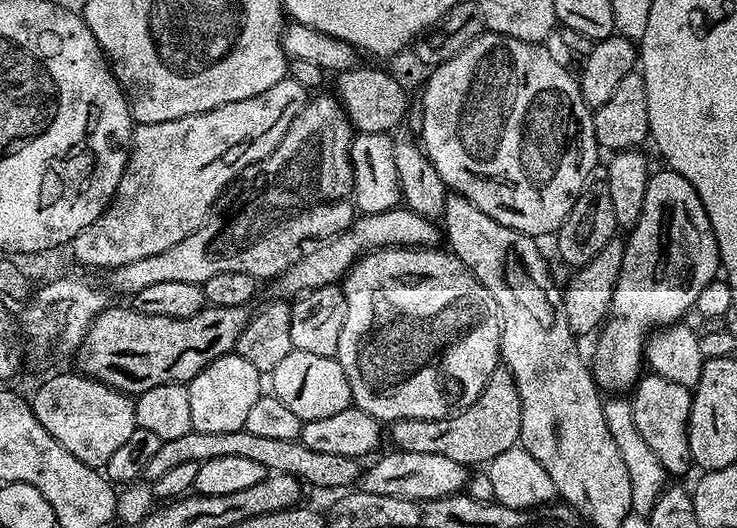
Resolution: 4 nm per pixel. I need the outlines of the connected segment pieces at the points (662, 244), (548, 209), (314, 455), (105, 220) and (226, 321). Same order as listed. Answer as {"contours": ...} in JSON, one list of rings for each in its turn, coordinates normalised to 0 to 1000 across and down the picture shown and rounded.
{"contours":[[[[910,322],[900,324],[886,324],[879,335],[871,405],[851,441],[852,464],[847,470],[847,487],[840,487],[839,492],[841,517],[836,528],[828,597],[807,638],[809,684],[805,680],[801,695],[810,729],[825,746],[847,746],[847,741],[851,744],[862,729],[871,710],[868,689],[871,697],[875,688],[874,659],[879,638],[887,625],[927,608],[928,597],[943,585],[947,557],[953,557],[954,545],[965,530],[973,528],[977,508],[977,475],[969,436],[963,428],[963,413],[953,390],[953,375],[947,375],[947,360],[942,360],[942,352],[936,352],[936,345],[925,337],[925,330]]],[[[661,57],[653,61],[649,72],[643,72],[643,80],[638,80],[638,87],[616,102],[616,110],[611,110],[602,121],[590,123],[588,136],[592,138],[582,148],[581,161],[575,167],[575,222],[570,227],[573,241],[582,242],[592,256],[582,261],[578,286],[586,301],[586,313],[597,320],[602,354],[617,369],[631,371],[638,383],[643,383],[643,390],[649,390],[654,405],[665,405],[665,413],[681,420],[681,428],[692,428],[723,451],[734,451],[733,447],[741,445],[742,439],[744,445],[753,441],[768,413],[768,405],[773,405],[779,383],[787,371],[787,362],[792,358],[805,322],[811,314],[809,303],[811,275],[803,229],[805,206],[798,205],[790,186],[786,150],[780,142],[775,144],[741,93],[738,83],[708,80],[703,72],[692,72]]],[[[328,809],[301,822],[262,814],[247,822],[247,830],[231,830],[221,835],[209,858],[209,867],[204,867],[194,907],[209,913],[214,905],[220,905],[220,898],[225,898],[225,890],[232,890],[235,883],[247,883],[247,875],[273,879],[285,875],[285,867],[308,866],[341,867],[343,875],[350,875],[357,883],[360,896],[400,902],[414,919],[425,917],[429,924],[476,926],[487,911],[491,892],[490,873],[480,866],[465,866],[463,860],[437,860],[436,854],[421,852],[407,833],[354,830],[351,822],[339,822]]],[[[388,148],[366,163],[366,170],[345,178],[345,186],[328,186],[328,193],[312,193],[284,212],[231,231],[185,235],[160,360],[147,384],[147,396],[98,453],[95,475],[99,489],[119,508],[151,511],[168,504],[171,496],[187,496],[187,489],[220,481],[220,473],[231,473],[231,466],[242,466],[247,451],[263,443],[263,436],[277,426],[277,415],[296,375],[305,369],[309,350],[327,326],[373,284],[377,269],[383,269],[388,246],[393,246],[393,231],[399,231],[414,195],[415,169],[404,163],[402,152]]],[[[148,580],[133,595],[109,653],[107,703],[175,746],[189,746],[216,727],[254,723],[281,689],[319,661],[338,597],[332,580],[280,580],[258,602],[220,602],[183,591],[178,580]]]]}

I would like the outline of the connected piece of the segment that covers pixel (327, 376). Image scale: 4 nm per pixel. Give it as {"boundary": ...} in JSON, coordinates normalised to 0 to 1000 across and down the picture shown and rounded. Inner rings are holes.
{"boundary":[[[398,665],[372,693],[366,706],[369,720],[368,748],[377,752],[399,784],[404,784],[408,799],[452,790],[464,777],[479,771],[475,723],[469,716],[469,701],[455,674],[437,670],[415,670]]]}

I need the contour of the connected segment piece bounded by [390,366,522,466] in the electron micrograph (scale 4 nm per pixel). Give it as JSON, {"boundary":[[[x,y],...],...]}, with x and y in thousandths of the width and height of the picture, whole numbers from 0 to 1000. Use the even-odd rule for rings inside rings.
{"boundary":[[[680,693],[670,701],[670,708],[665,708],[651,752],[620,788],[593,795],[551,792],[531,797],[531,847],[540,856],[600,860],[631,883],[661,883],[670,867],[676,867],[676,860],[687,860],[687,852],[704,843],[707,807],[708,769],[703,754],[703,731],[697,723],[695,703]]]}

